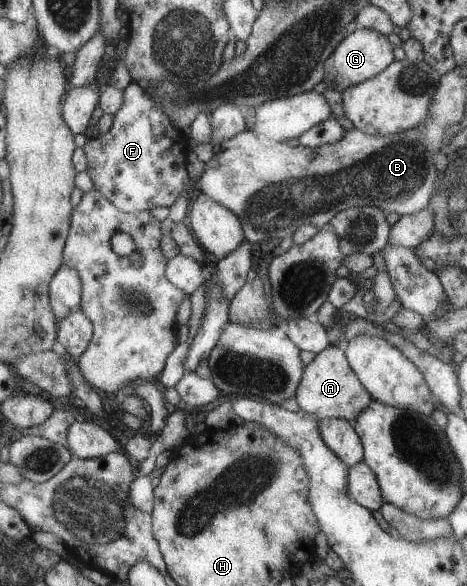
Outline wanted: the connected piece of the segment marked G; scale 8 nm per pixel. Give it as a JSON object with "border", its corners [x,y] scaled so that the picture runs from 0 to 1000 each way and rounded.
{"border":[[[767,48],[747,58],[715,84],[715,89],[694,104],[690,140],[702,152],[732,157],[749,145],[771,143],[799,131],[844,106],[844,78],[824,58],[786,48]]]}

